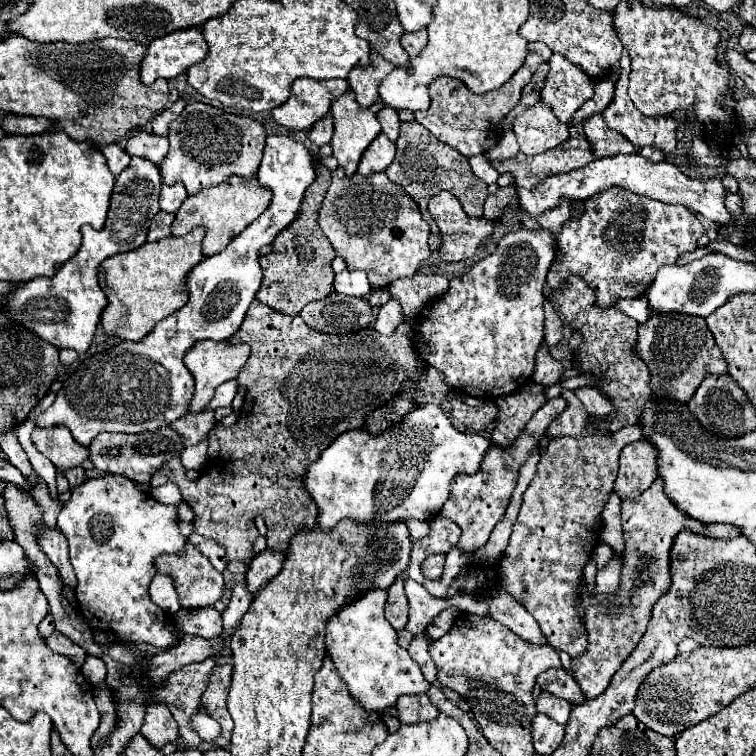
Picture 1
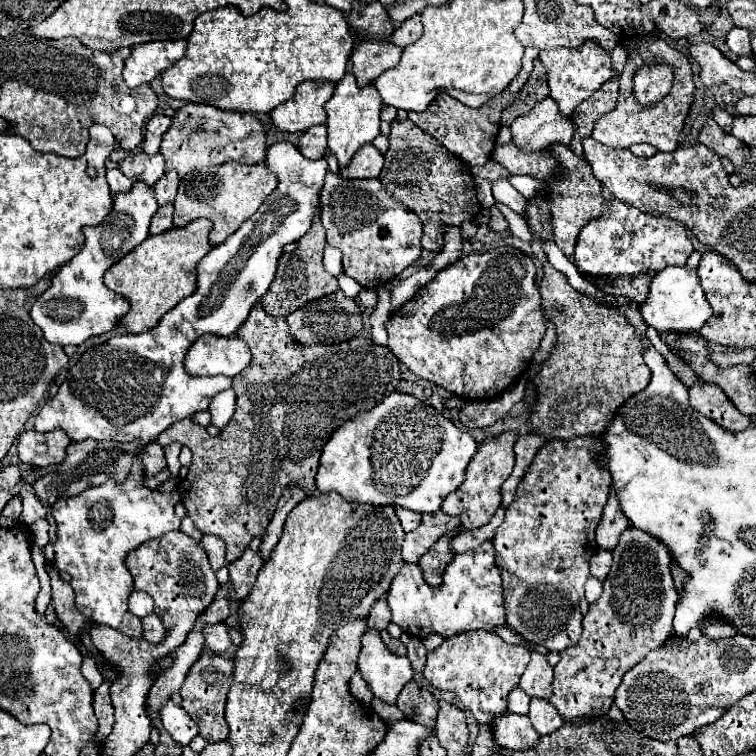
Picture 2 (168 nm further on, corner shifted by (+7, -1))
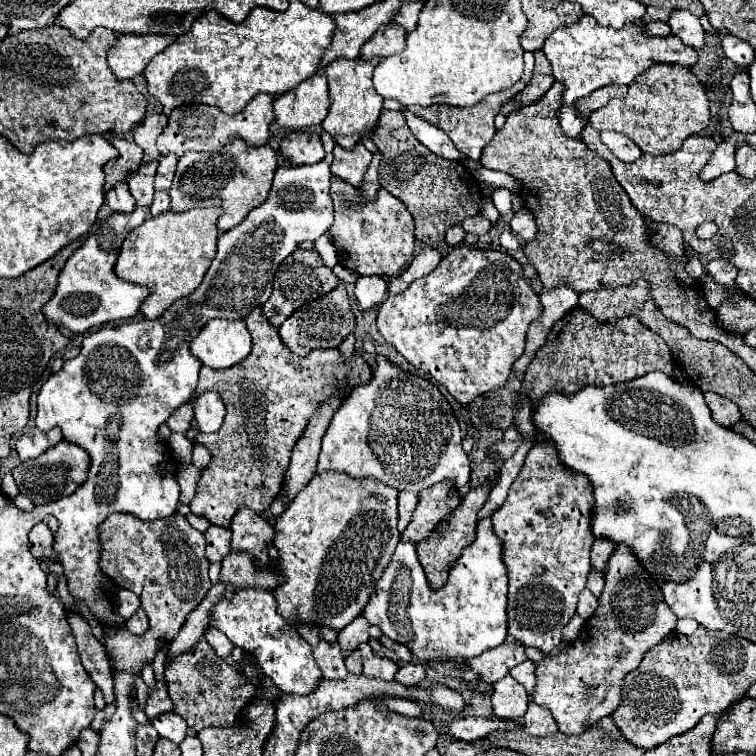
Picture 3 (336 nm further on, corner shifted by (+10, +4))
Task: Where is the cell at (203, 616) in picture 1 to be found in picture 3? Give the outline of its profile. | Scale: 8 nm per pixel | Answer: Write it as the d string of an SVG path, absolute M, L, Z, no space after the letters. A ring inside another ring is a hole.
M209 628L209 630L205 632L205 638L207 638L207 642L211 644L211 648L215 650L217 656L221 656L221 658L229 658L229 656L231 656L233 644L231 644L231 640L229 640L223 632L219 632L219 630L215 630L215 628Z

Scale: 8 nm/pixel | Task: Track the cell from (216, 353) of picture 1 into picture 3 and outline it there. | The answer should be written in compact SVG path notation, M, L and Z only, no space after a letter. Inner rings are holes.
M209 320L191 342L191 352L205 366L223 370L239 364L251 352L251 336L243 320Z

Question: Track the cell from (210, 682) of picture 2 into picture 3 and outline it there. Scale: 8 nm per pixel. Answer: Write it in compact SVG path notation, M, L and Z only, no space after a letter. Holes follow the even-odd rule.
M201 638L189 652L175 656L165 666L165 680L169 688L169 696L173 700L173 710L185 718L189 728L195 732L209 726L231 726L237 722L243 708L251 702L257 688L245 678L245 674L219 658L209 642Z

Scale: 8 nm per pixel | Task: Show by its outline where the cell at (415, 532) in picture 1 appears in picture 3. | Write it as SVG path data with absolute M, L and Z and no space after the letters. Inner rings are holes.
M399 492L399 530L401 532L407 528L415 508L417 508L417 494L415 492Z

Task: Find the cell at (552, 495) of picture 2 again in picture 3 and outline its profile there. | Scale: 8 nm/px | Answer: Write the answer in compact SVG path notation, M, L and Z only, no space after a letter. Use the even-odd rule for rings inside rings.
M535 444L525 464L511 484L505 504L493 514L493 528L503 540L503 558L509 574L509 634L523 646L551 654L551 650L561 644L561 630L573 618L577 608L577 596L585 588L587 574L591 570L589 552L595 542L591 534L591 510L593 510L591 484L583 474L573 474L567 470L559 458L553 444Z

